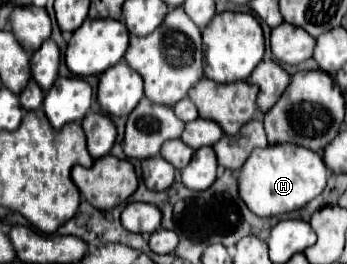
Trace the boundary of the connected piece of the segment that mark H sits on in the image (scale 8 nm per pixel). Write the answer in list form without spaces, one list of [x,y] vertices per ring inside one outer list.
[[[276,143],[254,149],[238,173],[238,195],[246,207],[258,217],[274,217],[302,209],[308,201],[318,197],[328,179],[328,167],[322,157],[296,143]]]

